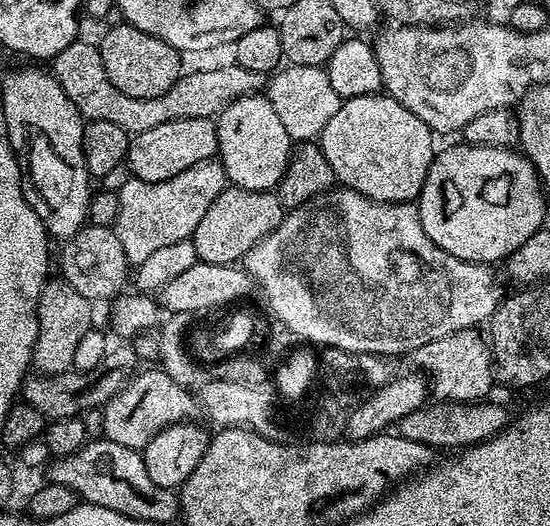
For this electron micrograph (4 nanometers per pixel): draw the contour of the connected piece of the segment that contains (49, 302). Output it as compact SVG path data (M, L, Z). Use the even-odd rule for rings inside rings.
M48 279L43 285L39 296L37 315L39 330L37 343L31 356L32 366L40 374L57 374L70 370L73 365L73 355L80 345L81 339L93 329L91 323L92 302L80 294L75 287L62 279Z

